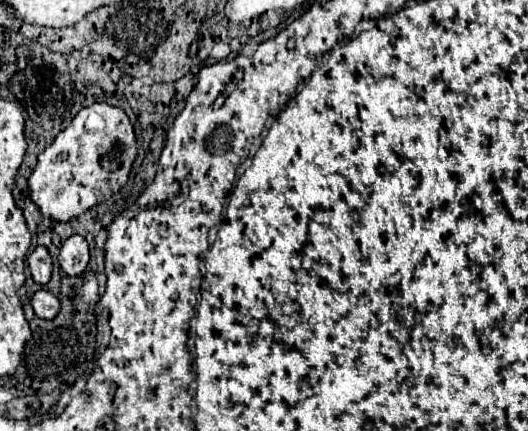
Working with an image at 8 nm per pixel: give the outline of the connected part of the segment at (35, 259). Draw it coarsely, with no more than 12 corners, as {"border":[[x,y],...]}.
{"border":[[38,246],[28,268],[32,280],[44,286],[50,280],[52,258]]}

